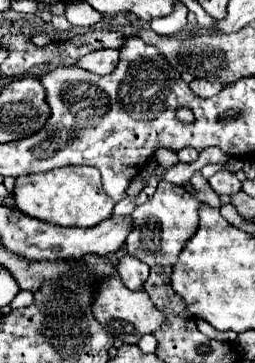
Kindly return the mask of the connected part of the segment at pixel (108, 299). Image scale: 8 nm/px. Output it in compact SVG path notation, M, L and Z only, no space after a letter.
M112 275L112 279L104 279L104 283L96 287L96 299L92 305L92 313L96 315L96 321L110 335L122 339L124 343L138 343L138 339L144 333L154 333L164 321L164 315L160 315L160 311L152 305L148 295L144 291L126 289L118 275Z

